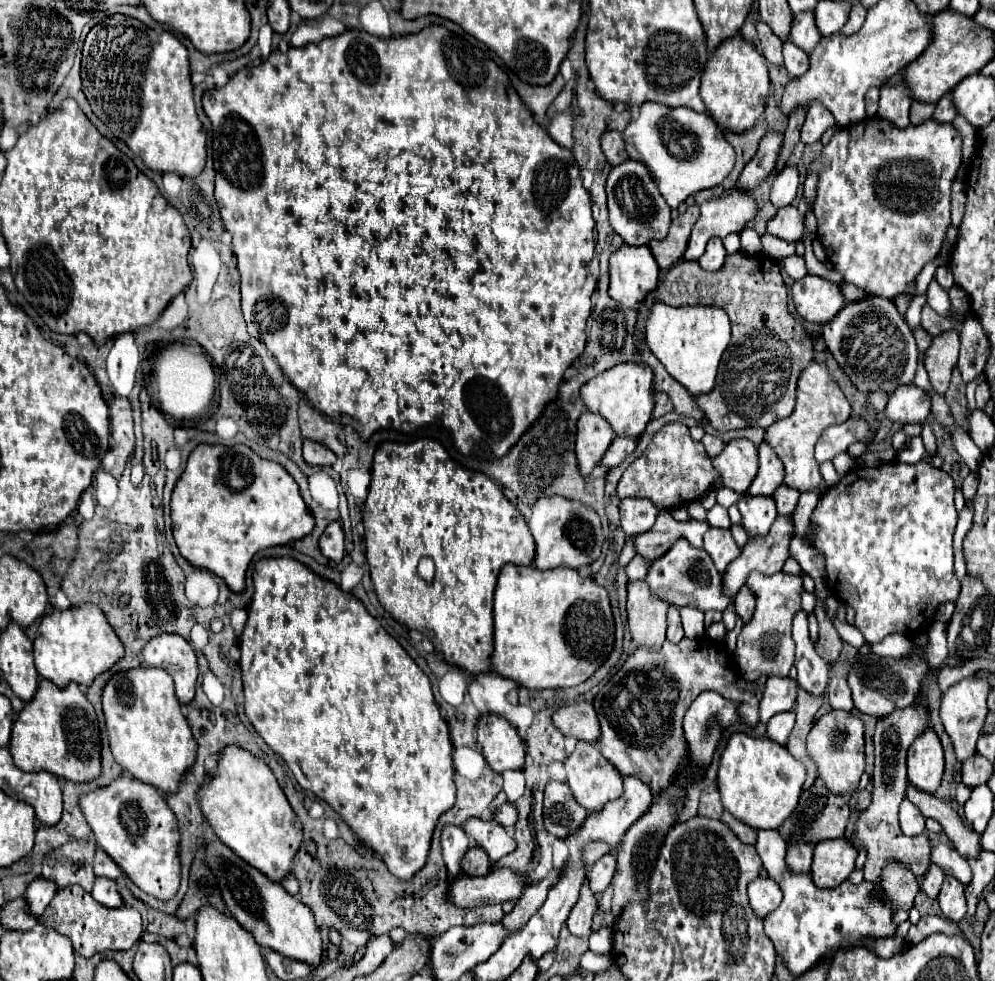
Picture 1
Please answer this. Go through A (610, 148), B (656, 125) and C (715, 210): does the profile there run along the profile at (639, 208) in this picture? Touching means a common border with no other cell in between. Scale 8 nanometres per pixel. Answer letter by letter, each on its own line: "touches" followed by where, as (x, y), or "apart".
A: touches (621, 163)
B: touches (653, 180)
C: apart

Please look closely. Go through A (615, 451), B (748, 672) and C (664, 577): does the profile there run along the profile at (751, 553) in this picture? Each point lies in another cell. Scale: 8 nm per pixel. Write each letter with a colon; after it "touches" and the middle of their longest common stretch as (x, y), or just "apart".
A: apart
B: touches (760, 573)
C: touches (723, 589)

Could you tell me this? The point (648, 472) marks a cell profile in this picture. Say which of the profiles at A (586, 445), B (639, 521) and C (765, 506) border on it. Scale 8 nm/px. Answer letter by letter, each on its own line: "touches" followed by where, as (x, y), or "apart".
A: apart
B: touches (642, 498)
C: apart

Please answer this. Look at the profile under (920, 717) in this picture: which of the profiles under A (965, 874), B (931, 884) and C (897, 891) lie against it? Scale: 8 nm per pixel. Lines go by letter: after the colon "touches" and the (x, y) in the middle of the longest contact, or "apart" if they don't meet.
A: touches (930, 853)
B: touches (926, 871)
C: touches (902, 865)

